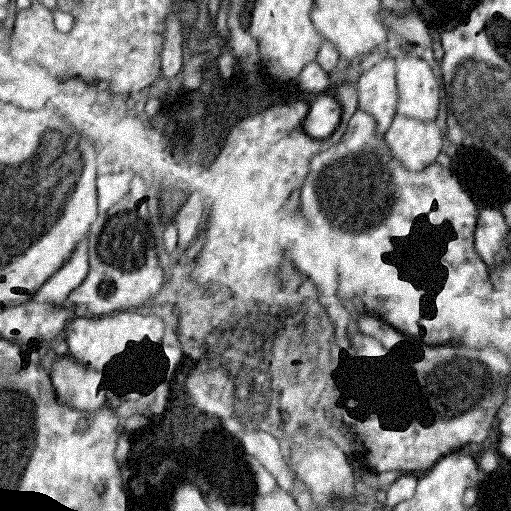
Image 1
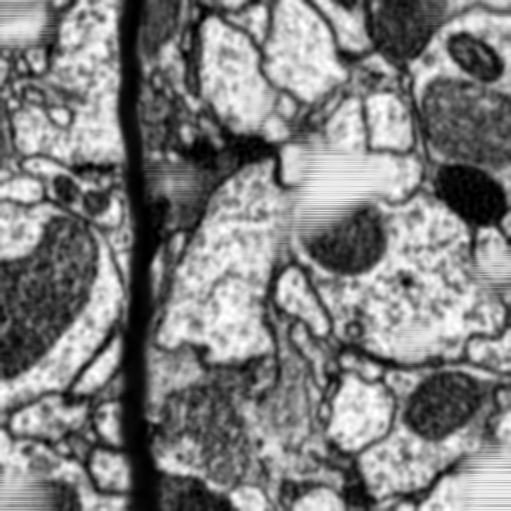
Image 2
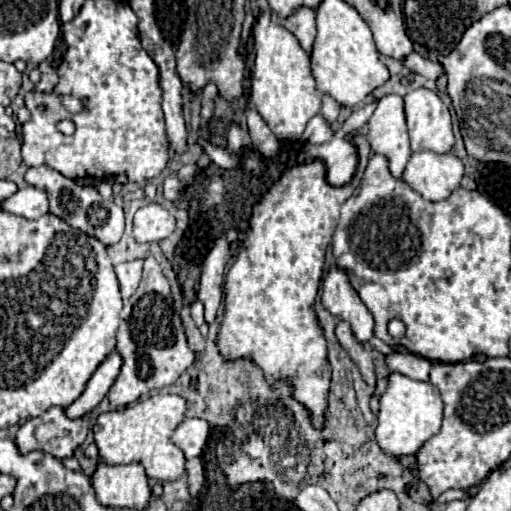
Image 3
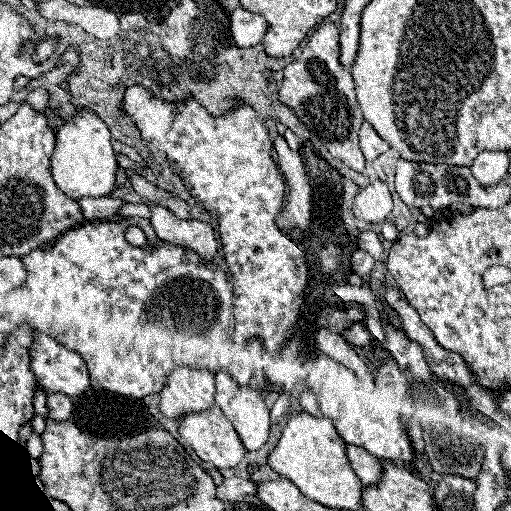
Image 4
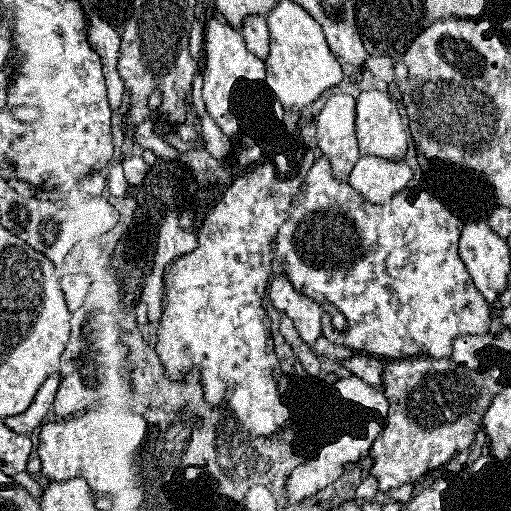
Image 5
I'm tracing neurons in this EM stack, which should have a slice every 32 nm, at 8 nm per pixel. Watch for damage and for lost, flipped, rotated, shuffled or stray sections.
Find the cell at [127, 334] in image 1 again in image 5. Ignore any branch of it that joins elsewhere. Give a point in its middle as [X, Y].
[82, 447]

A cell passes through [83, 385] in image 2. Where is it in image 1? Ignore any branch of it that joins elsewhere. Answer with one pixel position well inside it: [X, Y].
[70, 275]

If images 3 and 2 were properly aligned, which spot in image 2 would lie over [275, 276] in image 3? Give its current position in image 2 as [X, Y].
[223, 275]

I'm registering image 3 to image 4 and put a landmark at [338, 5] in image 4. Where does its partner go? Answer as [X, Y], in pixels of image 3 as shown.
[96, 416]

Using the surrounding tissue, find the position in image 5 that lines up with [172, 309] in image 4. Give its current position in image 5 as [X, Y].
[339, 242]

